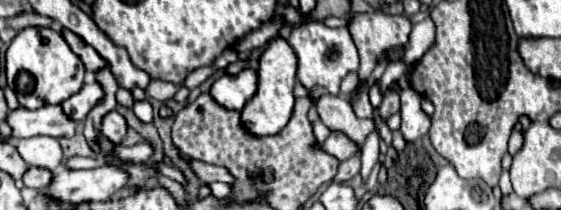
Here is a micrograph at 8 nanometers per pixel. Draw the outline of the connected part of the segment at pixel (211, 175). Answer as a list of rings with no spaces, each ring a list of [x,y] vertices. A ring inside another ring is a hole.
[[[191,160],[191,166],[193,166],[193,170],[197,172],[197,176],[199,176],[205,184],[211,184],[211,182],[215,182],[215,180],[227,182],[227,184],[233,184],[233,182],[235,182],[235,176],[231,176],[229,170],[225,170],[225,168],[211,166],[211,164],[205,164],[205,162],[199,162],[199,160]]]

